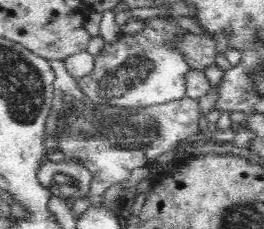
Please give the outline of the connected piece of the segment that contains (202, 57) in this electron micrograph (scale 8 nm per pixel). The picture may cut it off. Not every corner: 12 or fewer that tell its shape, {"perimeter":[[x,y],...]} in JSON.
{"perimeter":[[189,33],[178,46],[189,68],[215,63],[213,37]]}

